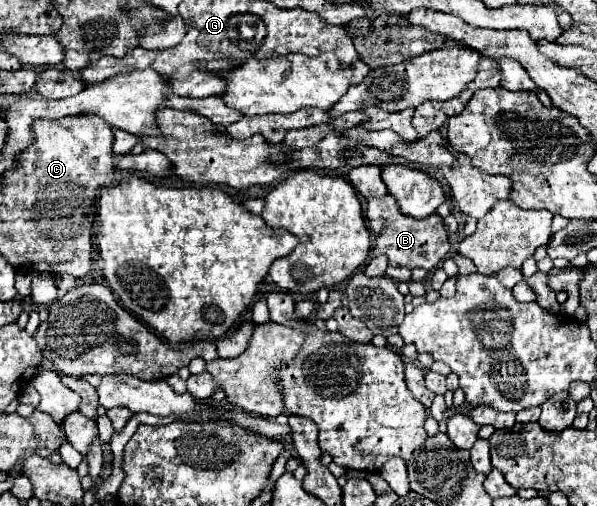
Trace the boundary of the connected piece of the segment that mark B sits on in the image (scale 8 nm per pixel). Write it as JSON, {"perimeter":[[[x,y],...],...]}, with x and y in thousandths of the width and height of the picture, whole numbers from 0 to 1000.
{"perimeter":[[[645,385],[635,393],[618,393],[615,449],[621,453],[621,464],[628,472],[625,500],[628,504],[648,504],[652,524],[658,524],[658,528],[678,524],[685,532],[709,528],[709,532],[722,536],[745,516],[745,508],[755,492],[752,472],[749,472],[749,457],[742,449],[742,433],[732,421],[725,421],[705,437],[682,429],[668,417],[668,409],[655,385]]]}

